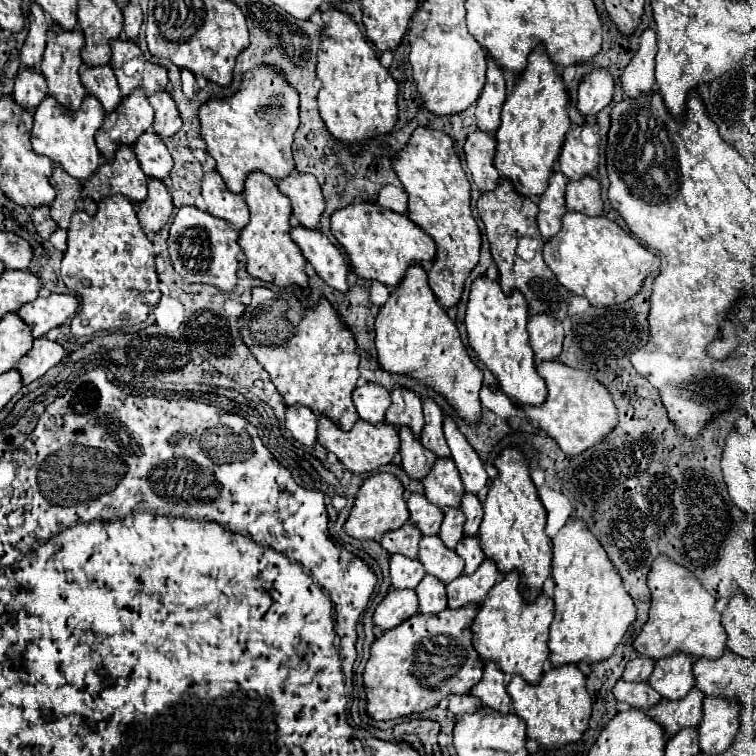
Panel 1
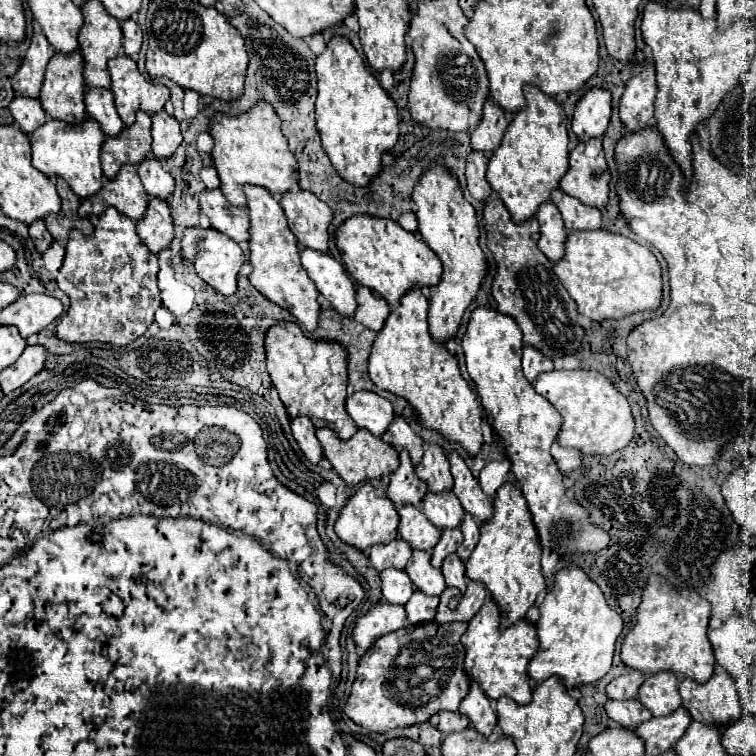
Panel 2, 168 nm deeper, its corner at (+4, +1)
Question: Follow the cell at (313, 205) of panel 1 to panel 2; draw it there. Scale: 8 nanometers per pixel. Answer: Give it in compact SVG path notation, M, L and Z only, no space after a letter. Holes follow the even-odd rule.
M290 190L282 196L280 206L286 212L288 226L302 248L328 254L328 226L334 218L332 210L312 192Z

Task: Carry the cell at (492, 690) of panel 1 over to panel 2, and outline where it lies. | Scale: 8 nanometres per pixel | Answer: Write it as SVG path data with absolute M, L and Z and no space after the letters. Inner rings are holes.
M470 686L468 696L460 704L458 712L462 716L470 718L470 726L478 730L484 738L488 738L496 728L496 714L492 710L492 700L486 698L486 694L480 690L480 686Z

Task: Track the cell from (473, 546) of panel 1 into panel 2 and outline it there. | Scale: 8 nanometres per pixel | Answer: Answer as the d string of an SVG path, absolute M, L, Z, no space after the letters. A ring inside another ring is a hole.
M450 554L444 564L442 564L442 574L446 580L446 586L458 588L462 594L466 590L466 578L464 578L464 564L460 562L460 558L456 554Z

